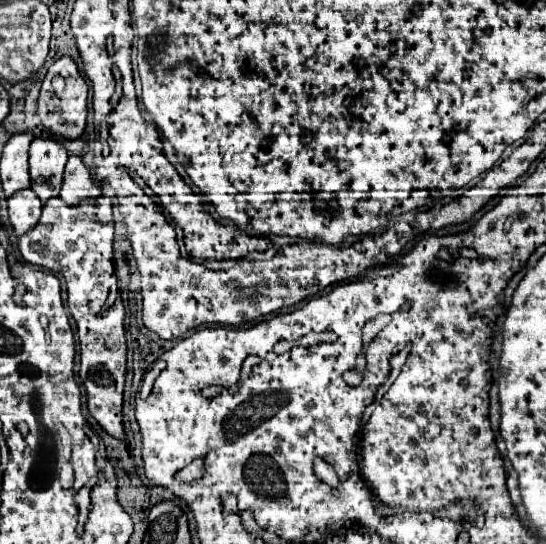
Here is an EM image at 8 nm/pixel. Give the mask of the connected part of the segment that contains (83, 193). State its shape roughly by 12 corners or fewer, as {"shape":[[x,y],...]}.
{"shape":[[69,156],[59,198],[75,204],[97,194],[87,166]]}

